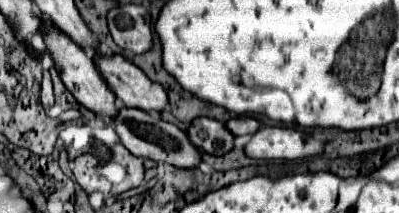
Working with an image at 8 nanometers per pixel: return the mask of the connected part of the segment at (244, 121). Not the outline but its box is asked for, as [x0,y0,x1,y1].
[225,117,259,135]

